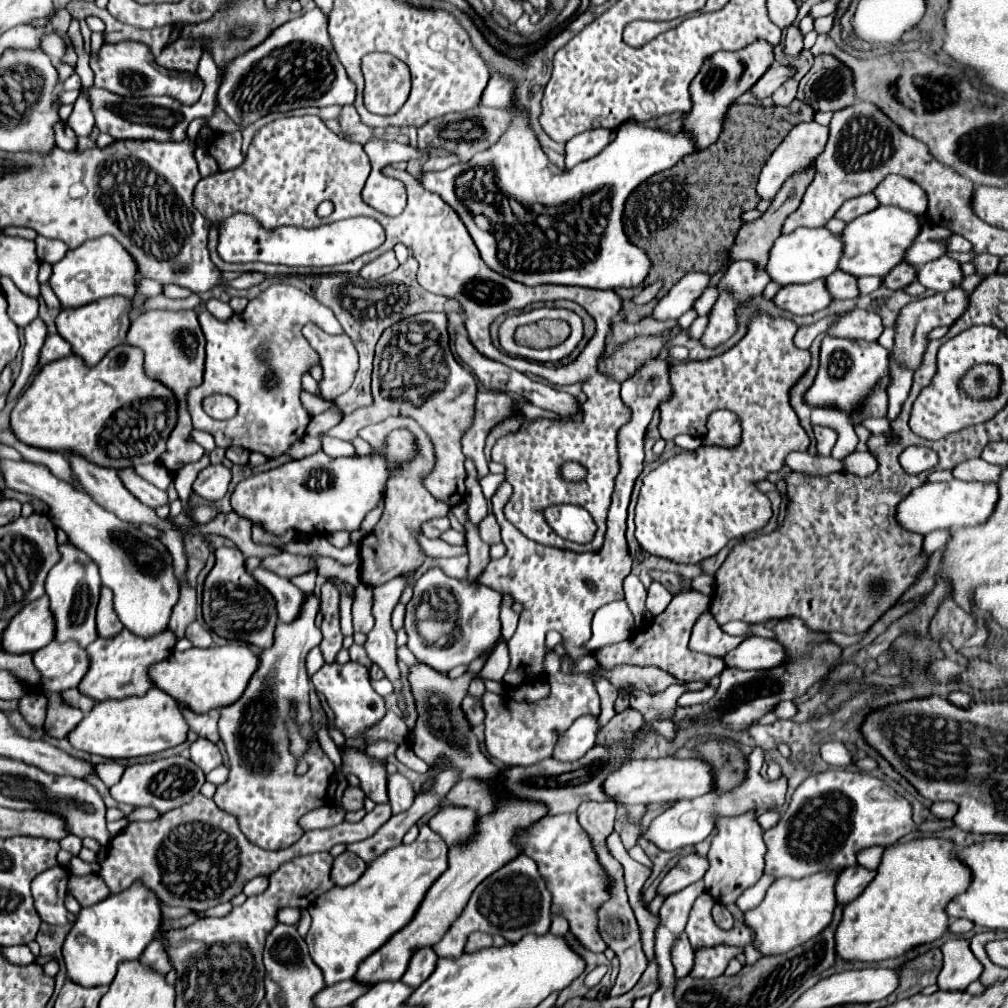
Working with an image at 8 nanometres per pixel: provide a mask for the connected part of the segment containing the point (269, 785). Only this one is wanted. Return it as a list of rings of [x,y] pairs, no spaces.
[[[305,594],[303,608],[299,616],[291,624],[279,622],[275,626],[275,640],[271,648],[265,648],[259,654],[259,668],[255,670],[255,676],[251,676],[243,696],[225,708],[221,708],[221,718],[219,718],[219,734],[225,744],[227,756],[229,756],[229,778],[227,782],[217,786],[217,792],[213,796],[215,804],[221,810],[227,810],[239,820],[239,828],[243,834],[257,846],[267,848],[267,850],[279,850],[287,848],[293,842],[297,842],[303,836],[303,828],[299,824],[301,816],[307,812],[321,808],[329,804],[329,784],[335,774],[335,764],[329,760],[329,756],[321,748],[311,748],[307,752],[307,764],[309,770],[299,776],[295,774],[295,756],[291,756],[291,750],[287,748],[287,732],[283,732],[283,724],[287,724],[287,712],[291,704],[295,704],[297,714],[299,714],[299,724],[307,724],[311,720],[311,708],[309,708],[309,676],[305,672],[305,656],[311,648],[319,646],[321,642],[321,630],[315,624],[315,618],[319,614],[319,598],[315,594]]]

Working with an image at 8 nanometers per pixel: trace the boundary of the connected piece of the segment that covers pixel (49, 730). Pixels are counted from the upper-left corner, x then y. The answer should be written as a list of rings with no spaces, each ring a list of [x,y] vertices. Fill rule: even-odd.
[[[51,694],[49,698],[49,710],[47,710],[47,720],[43,724],[43,730],[51,738],[65,738],[83,718],[81,710],[71,708],[61,702],[59,694]]]

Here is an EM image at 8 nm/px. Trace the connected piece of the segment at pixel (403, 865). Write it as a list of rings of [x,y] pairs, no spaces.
[[[419,826],[419,836],[413,844],[399,844],[373,862],[367,864],[363,876],[345,886],[331,888],[323,900],[311,904],[309,914],[313,918],[305,936],[309,954],[325,976],[325,984],[353,978],[361,960],[381,948],[395,932],[399,932],[413,918],[427,888],[447,868],[447,846],[439,840],[439,834],[427,826]]]

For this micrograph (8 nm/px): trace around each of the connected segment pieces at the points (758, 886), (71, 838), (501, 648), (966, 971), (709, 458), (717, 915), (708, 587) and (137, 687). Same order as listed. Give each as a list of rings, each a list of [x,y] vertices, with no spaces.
[[[761,876],[761,880],[758,880],[756,884],[743,891],[739,896],[736,901],[738,908],[746,912],[757,907],[763,900],[763,896],[765,896],[771,882],[773,882],[771,876]]]
[[[69,834],[69,836],[65,836],[63,840],[59,840],[59,844],[61,844],[61,848],[63,850],[69,850],[71,854],[79,854],[79,850],[81,850],[81,840],[79,840],[79,836],[75,836],[75,834]]]
[[[499,642],[495,646],[495,650],[491,652],[489,660],[485,662],[485,668],[481,670],[481,678],[499,678],[499,682],[503,680],[503,676],[507,674],[511,660],[509,660],[509,652],[507,652],[507,642]]]
[[[963,938],[947,940],[943,946],[943,970],[939,972],[941,990],[965,990],[975,982],[983,970],[979,960],[973,956],[969,942]]]
[[[761,314],[751,320],[747,336],[729,352],[703,362],[685,360],[669,368],[673,394],[671,400],[663,400],[663,404],[659,404],[661,438],[673,438],[677,434],[691,434],[703,438],[707,432],[707,418],[713,410],[735,412],[741,420],[743,434],[741,444],[733,450],[701,446],[695,454],[675,456],[667,460],[655,472],[649,472],[643,478],[639,502],[635,508],[635,536],[643,550],[655,556],[671,558],[675,562],[701,562],[709,556],[715,556],[731,538],[739,538],[767,524],[767,520],[771,518],[771,502],[753,486],[753,482],[765,480],[769,472],[779,470],[789,452],[807,450],[809,446],[809,436],[799,426],[797,414],[789,406],[789,388],[805,374],[811,364],[809,352],[793,346],[795,332],[797,326],[791,320],[769,318]]]
[[[715,904],[713,906],[713,920],[715,920],[715,924],[719,926],[719,928],[723,928],[723,930],[729,930],[731,926],[733,926],[733,916],[731,916],[731,912],[723,906],[723,904]]]
[[[709,574],[697,576],[697,578],[693,580],[693,588],[695,588],[695,590],[699,590],[699,592],[703,592],[703,594],[711,594],[711,592],[715,590],[713,576],[709,576]]]
[[[121,630],[115,638],[109,638],[109,640],[97,638],[87,648],[87,654],[91,656],[91,668],[87,670],[87,676],[83,676],[77,688],[85,696],[91,696],[95,702],[113,700],[113,698],[121,700],[127,696],[143,696],[153,686],[147,676],[149,664],[165,660],[171,654],[175,642],[177,642],[177,636],[171,630],[161,632],[159,636],[149,636],[149,638],[135,636],[129,630]]]

